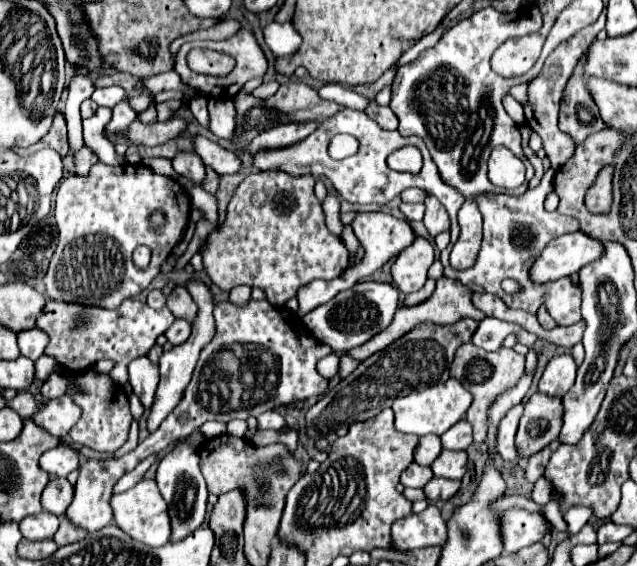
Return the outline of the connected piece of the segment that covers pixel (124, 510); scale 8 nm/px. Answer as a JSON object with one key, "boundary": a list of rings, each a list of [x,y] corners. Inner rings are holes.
{"boundary":[[[142,479],[136,487],[132,487],[126,493],[114,495],[112,497],[112,509],[114,509],[114,521],[116,525],[126,531],[132,539],[150,545],[150,547],[162,547],[170,541],[170,515],[168,515],[168,505],[164,503],[156,481],[154,479]]]}

